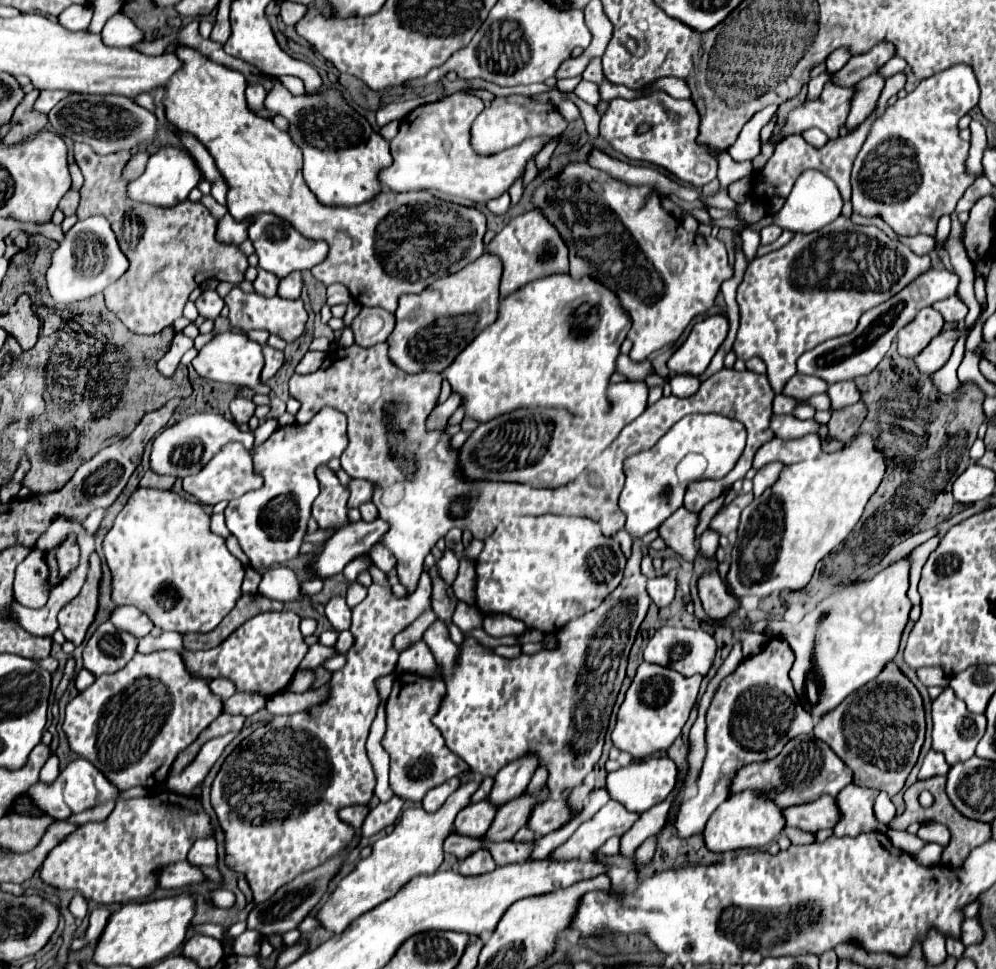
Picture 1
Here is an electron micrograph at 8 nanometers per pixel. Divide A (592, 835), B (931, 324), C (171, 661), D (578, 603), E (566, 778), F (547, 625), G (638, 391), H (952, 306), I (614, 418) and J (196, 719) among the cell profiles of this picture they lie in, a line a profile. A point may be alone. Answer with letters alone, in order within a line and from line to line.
A
B
C J
D F
E
G I
H

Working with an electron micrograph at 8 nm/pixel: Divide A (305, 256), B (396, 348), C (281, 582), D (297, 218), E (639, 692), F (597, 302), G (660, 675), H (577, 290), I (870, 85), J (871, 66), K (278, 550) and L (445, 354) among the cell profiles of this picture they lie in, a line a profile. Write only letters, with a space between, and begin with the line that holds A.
A
B L
C
D
E G
F H
I
J
K

